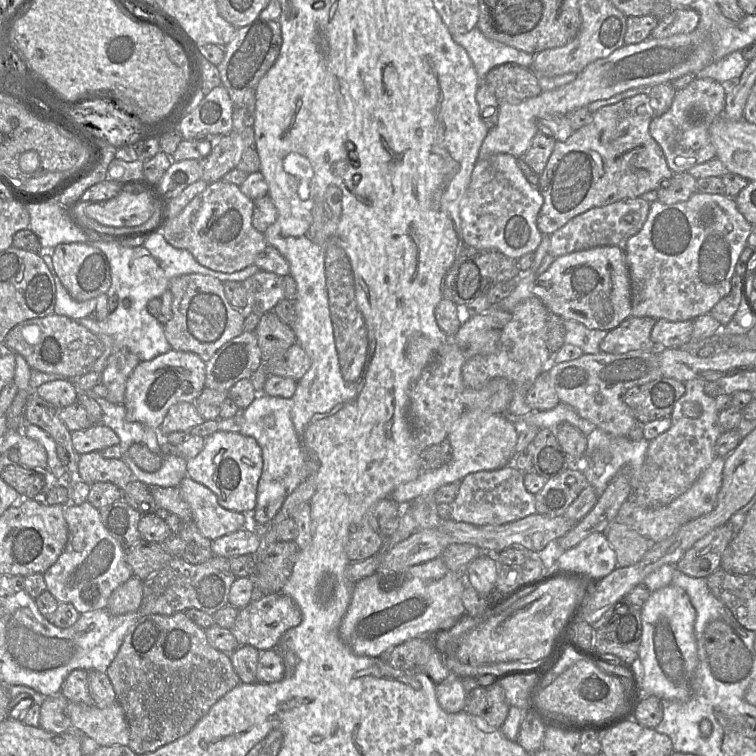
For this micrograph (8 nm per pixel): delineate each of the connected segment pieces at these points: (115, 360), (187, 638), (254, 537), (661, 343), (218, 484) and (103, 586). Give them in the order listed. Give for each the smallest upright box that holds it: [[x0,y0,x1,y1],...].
[[102,344,140,405],[106,612,240,755],[212,528,261,558],[651,319,693,349],[187,430,263,512],[43,501,133,613]]

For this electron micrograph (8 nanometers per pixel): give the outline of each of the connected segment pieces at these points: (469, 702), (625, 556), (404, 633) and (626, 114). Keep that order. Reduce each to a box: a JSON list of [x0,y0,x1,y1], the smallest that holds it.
[[463,681,509,729],[604,521,652,567],[339,557,467,657],[537,93,674,235]]

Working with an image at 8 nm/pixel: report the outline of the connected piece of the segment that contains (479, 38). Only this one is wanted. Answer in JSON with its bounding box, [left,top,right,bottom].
[452,27,533,82]

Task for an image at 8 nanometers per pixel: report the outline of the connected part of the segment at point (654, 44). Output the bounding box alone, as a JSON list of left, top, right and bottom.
[479,31,713,160]

